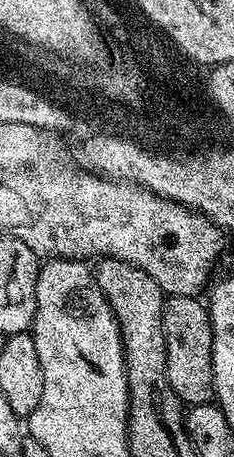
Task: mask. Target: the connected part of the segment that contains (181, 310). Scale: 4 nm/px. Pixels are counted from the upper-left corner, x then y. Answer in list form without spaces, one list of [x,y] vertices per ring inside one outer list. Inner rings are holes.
[[[167,295],[163,301],[165,369],[169,385],[183,404],[192,407],[215,399],[211,313],[201,300],[193,295]]]

